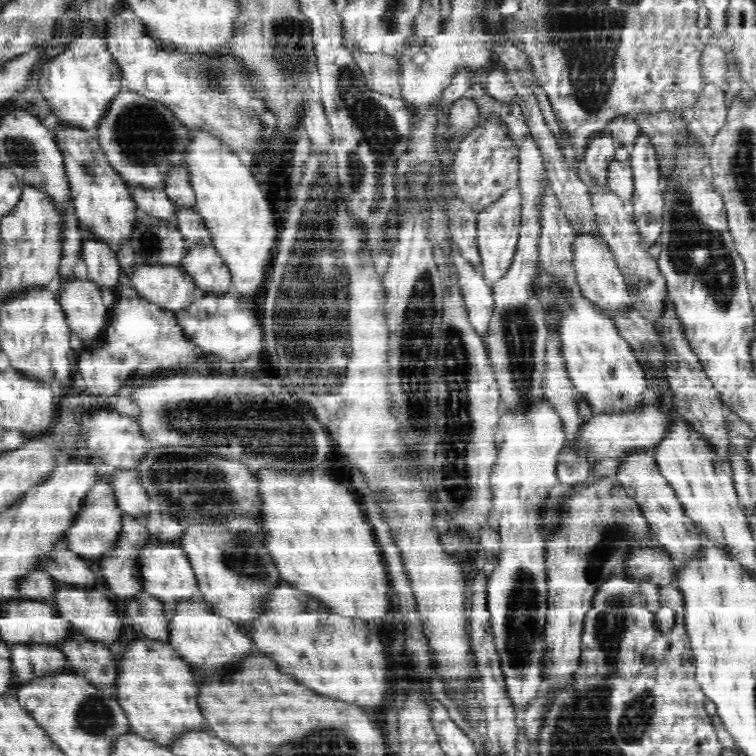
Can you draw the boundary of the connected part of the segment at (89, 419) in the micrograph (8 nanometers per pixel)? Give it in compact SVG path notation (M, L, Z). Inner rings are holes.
M100 410L94 412L90 416L84 416L80 420L80 434L82 440L86 442L86 446L94 452L94 456L102 458L104 462L116 466L116 468L134 468L140 458L144 454L148 454L148 440L144 436L144 432L138 430L140 424L136 424L138 420L134 416L122 416L118 412L108 412L108 410Z

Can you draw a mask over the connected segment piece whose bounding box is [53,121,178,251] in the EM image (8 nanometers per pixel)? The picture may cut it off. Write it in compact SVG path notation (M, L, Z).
M58 121L53 132L57 134L62 154L65 154L65 172L69 179L70 193L73 194L75 215L78 227L84 235L96 235L100 241L110 245L114 251L118 250L120 242L128 240L138 213L173 222L178 206L162 190L150 192L146 188L134 188L134 200L130 198L130 192L124 186L120 173L109 164L105 150L102 150L98 143L96 131L64 127L62 122Z

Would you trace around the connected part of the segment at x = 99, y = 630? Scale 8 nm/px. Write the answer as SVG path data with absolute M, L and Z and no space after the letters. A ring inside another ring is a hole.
M58 586L53 599L58 605L61 615L72 624L73 630L80 635L92 638L92 641L104 643L107 646L120 636L122 618L118 614L116 606L97 591L86 591L86 589L74 588L74 586Z

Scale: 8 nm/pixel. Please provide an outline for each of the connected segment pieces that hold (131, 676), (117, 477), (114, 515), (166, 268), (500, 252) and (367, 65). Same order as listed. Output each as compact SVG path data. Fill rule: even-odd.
M144 640L131 641L120 660L120 672L122 680L118 680L113 693L128 715L133 733L170 748L182 735L204 730L204 716L196 702L196 678L190 666L178 658L170 643L156 642L150 646L150 642Z
M116 470L110 480L114 480L114 488L118 488L118 504L122 504L122 512L130 516L144 516L150 512L150 500L138 484L136 470Z
M102 472L99 478L102 480L96 480L94 488L85 496L82 512L78 514L78 522L74 522L74 528L70 528L64 538L68 544L67 547L74 548L78 556L90 556L92 560L104 552L108 554L108 550L116 544L118 534L120 534L120 520L122 520L122 512L116 508L114 492L106 484L108 476L104 476Z
M140 263L129 278L138 296L174 312L189 307L200 294L193 277L181 266Z
M520 187L506 191L496 202L477 213L477 245L481 258L481 271L492 285L506 274L517 250L522 214Z
M356 50L353 57L370 90L401 98L400 64L395 56Z

